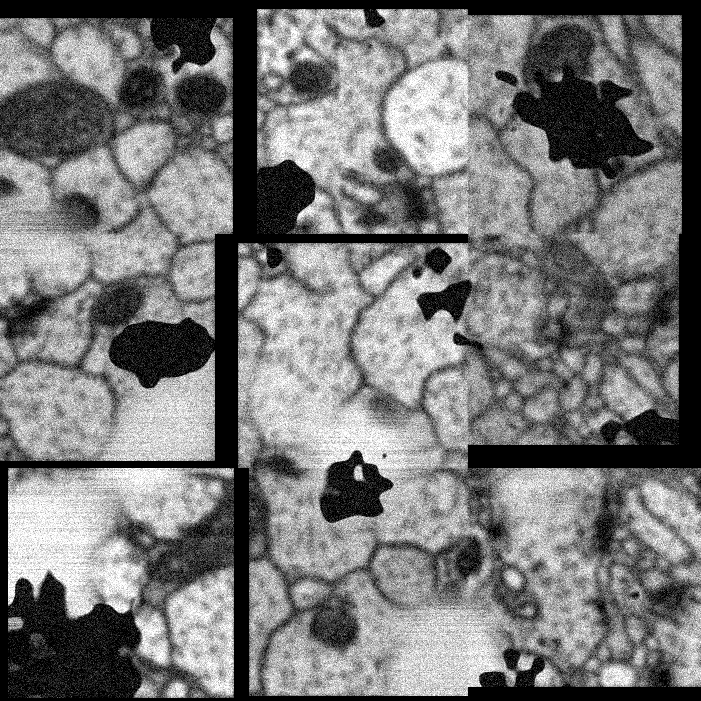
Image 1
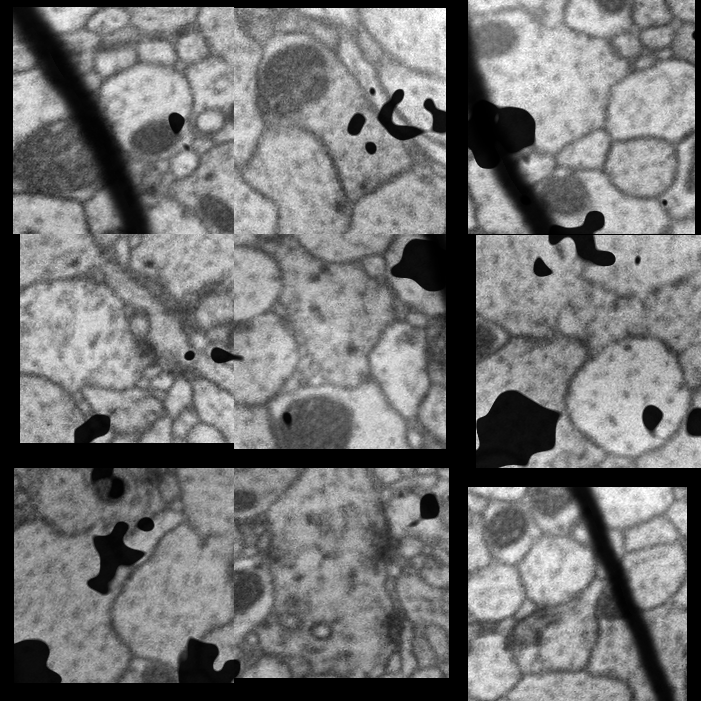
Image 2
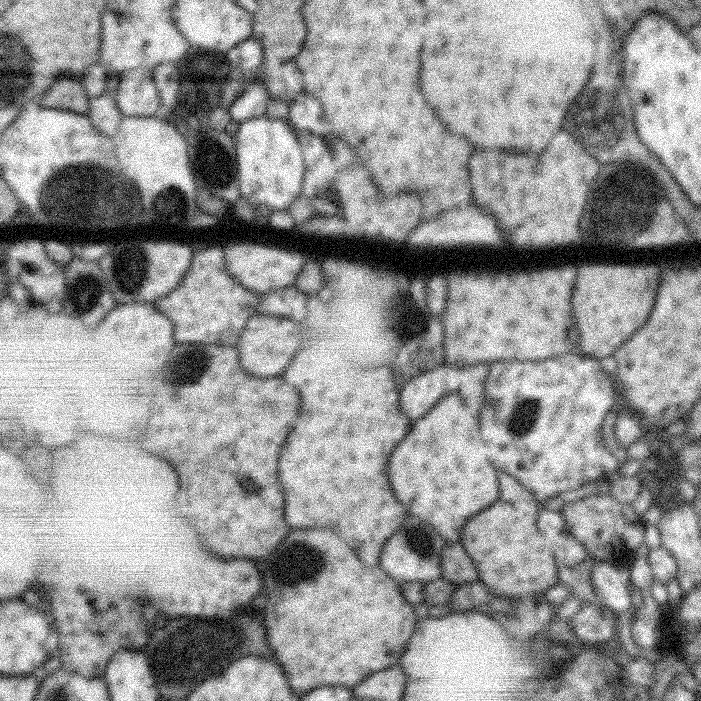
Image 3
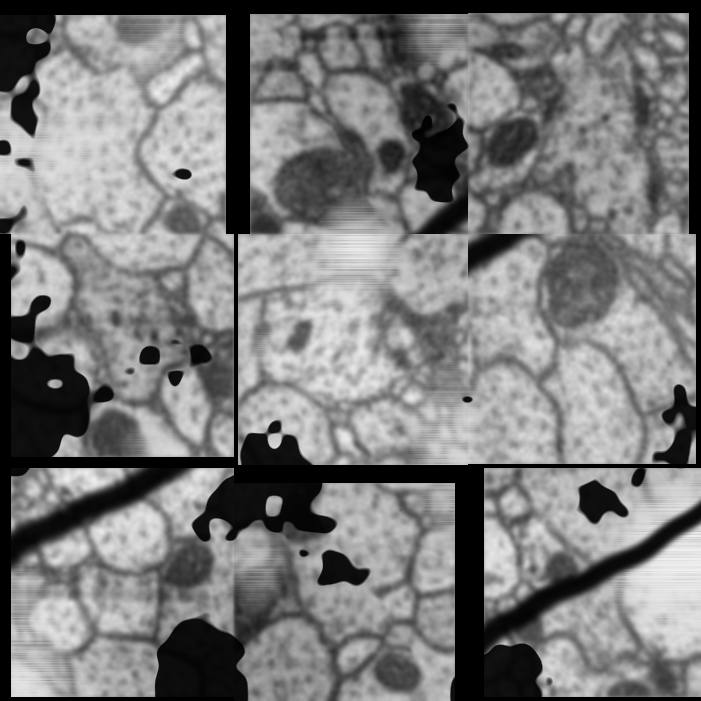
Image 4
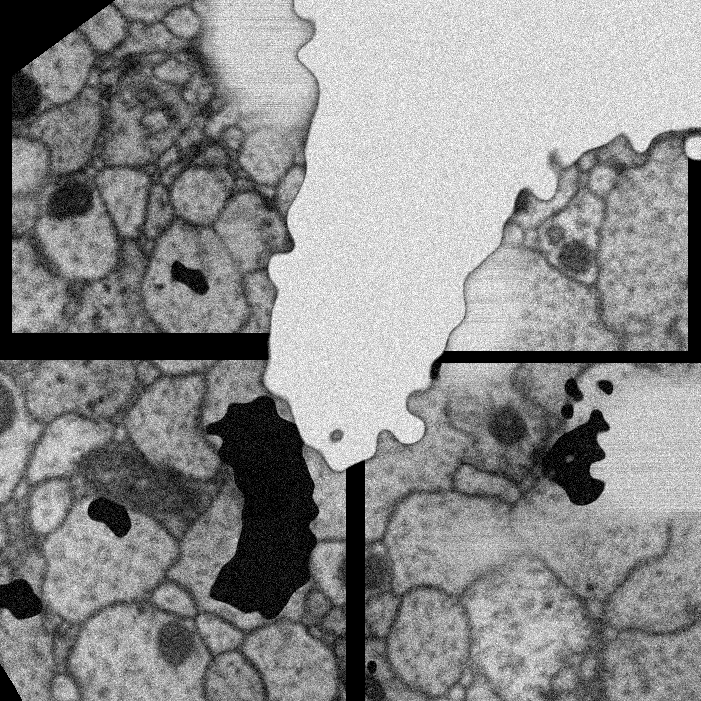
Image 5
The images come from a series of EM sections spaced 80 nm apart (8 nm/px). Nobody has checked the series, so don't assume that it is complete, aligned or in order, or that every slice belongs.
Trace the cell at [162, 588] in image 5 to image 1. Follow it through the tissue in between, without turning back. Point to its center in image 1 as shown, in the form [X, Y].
[307, 592]

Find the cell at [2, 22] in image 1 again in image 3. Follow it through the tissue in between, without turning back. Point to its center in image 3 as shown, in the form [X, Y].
[65, 94]

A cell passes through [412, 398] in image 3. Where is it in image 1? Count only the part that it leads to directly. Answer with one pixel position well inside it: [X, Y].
[377, 279]

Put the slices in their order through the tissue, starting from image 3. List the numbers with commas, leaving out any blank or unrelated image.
3, 4, 5, 2, 1

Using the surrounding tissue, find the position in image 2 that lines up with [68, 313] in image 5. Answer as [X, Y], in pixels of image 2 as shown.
[293, 336]

